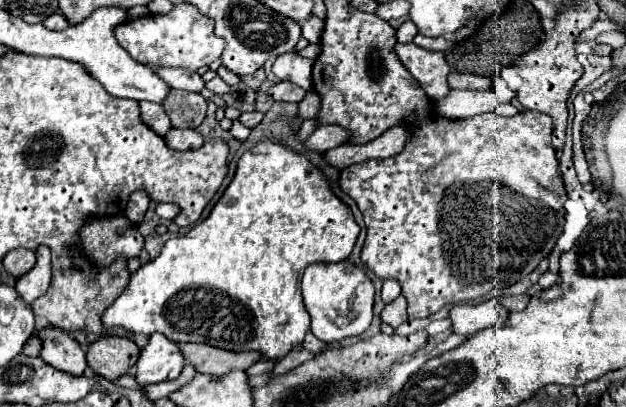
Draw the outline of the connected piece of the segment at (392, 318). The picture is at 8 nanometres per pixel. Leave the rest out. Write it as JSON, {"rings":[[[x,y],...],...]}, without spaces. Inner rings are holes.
{"rings":[[[403,295],[385,305],[385,309],[381,311],[381,321],[391,327],[399,327],[401,323],[407,321],[407,301]]]}

